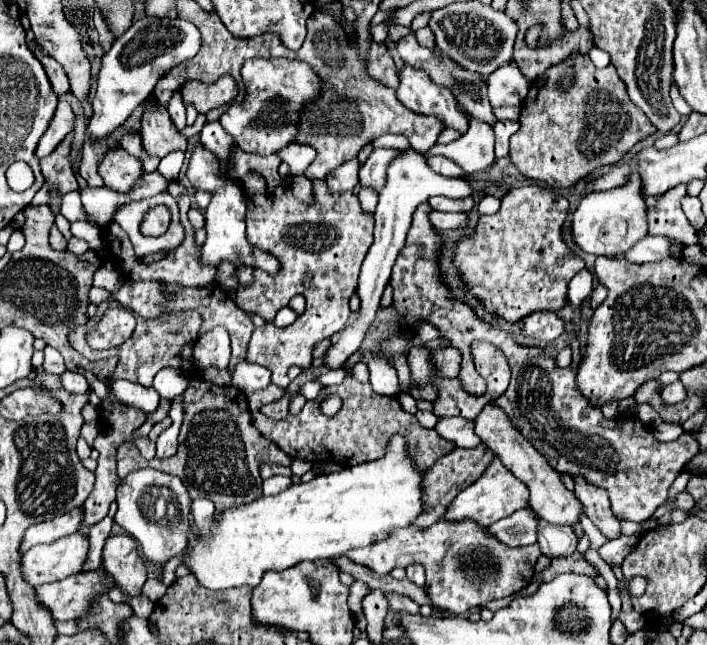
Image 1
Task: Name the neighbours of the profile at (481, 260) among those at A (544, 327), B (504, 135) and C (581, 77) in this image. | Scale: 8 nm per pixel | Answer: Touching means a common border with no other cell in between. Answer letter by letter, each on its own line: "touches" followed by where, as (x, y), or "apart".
A: touches (538, 310)
B: apart
C: touches (542, 184)

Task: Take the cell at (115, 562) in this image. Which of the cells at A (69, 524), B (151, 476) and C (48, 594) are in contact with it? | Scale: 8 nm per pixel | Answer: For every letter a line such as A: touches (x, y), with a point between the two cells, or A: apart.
A: apart
B: touches (133, 538)
C: touches (108, 574)

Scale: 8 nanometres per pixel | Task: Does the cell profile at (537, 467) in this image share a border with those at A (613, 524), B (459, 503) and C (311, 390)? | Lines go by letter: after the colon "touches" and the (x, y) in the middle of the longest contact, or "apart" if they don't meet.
A: touches (579, 501)
B: touches (515, 477)
C: apart

